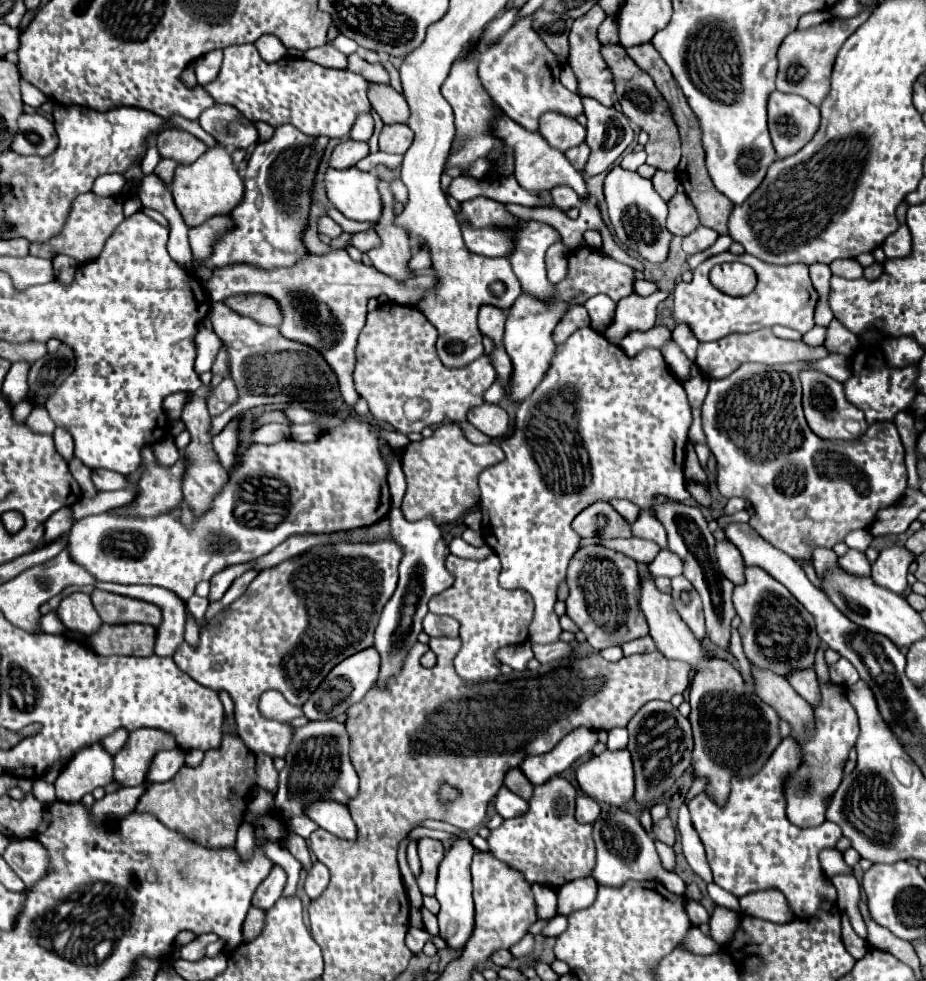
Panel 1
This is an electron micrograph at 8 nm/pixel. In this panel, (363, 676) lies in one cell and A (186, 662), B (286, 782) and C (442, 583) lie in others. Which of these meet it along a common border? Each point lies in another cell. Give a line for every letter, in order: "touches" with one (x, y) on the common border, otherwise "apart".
A: touches (331, 670)
B: touches (321, 720)
C: touches (380, 663)

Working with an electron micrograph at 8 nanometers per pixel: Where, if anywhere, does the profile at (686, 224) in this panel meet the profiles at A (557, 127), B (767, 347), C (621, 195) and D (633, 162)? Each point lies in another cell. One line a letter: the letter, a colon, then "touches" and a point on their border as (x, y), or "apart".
A: apart
B: apart
C: touches (665, 220)
D: apart

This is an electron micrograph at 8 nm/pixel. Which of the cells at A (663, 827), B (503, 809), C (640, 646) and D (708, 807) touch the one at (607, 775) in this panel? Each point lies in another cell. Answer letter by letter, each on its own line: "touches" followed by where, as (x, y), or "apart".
A: apart
B: apart
C: apart
D: apart

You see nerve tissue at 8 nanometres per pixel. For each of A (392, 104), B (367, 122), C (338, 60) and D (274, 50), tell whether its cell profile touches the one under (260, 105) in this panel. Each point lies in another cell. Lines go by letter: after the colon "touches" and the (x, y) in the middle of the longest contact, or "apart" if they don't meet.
A: touches (367, 95)
B: touches (355, 121)
C: touches (324, 65)
D: touches (266, 60)

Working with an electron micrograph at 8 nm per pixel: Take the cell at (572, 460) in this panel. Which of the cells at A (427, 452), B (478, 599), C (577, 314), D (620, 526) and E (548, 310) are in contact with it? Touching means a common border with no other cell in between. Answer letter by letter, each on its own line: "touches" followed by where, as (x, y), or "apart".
A: touches (486, 468)
B: touches (516, 588)
C: touches (571, 334)
D: touches (583, 510)
E: touches (543, 375)

